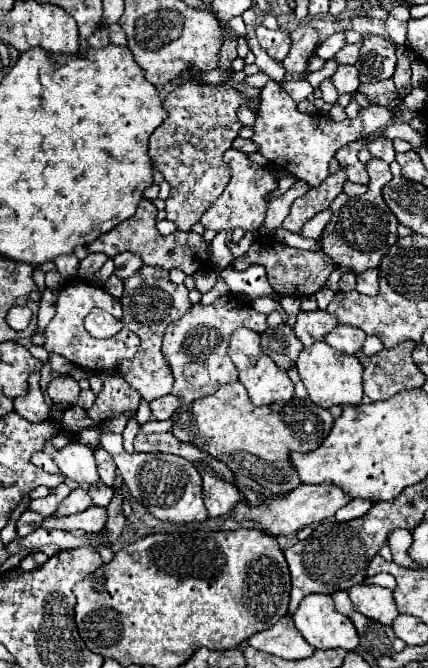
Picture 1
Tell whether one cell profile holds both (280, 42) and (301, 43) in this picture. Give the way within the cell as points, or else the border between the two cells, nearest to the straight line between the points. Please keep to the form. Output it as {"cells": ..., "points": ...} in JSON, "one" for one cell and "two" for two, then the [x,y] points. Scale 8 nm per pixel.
{"cells":"two","points":[[281,62],[288,56],[288,53],[292,48],[291,33]]}

